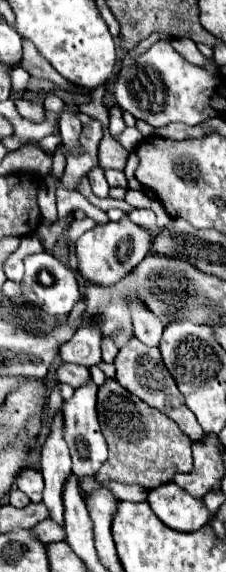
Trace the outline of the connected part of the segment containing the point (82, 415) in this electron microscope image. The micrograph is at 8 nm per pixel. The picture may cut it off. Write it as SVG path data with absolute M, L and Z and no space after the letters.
M89 378L89 382L85 386L75 388L73 396L69 400L65 400L63 406L61 406L61 412L63 412L63 438L65 438L67 446L71 448L73 474L77 474L77 476L93 476L107 458L107 446L105 446L105 438L99 430L95 404L97 404L97 384Z

